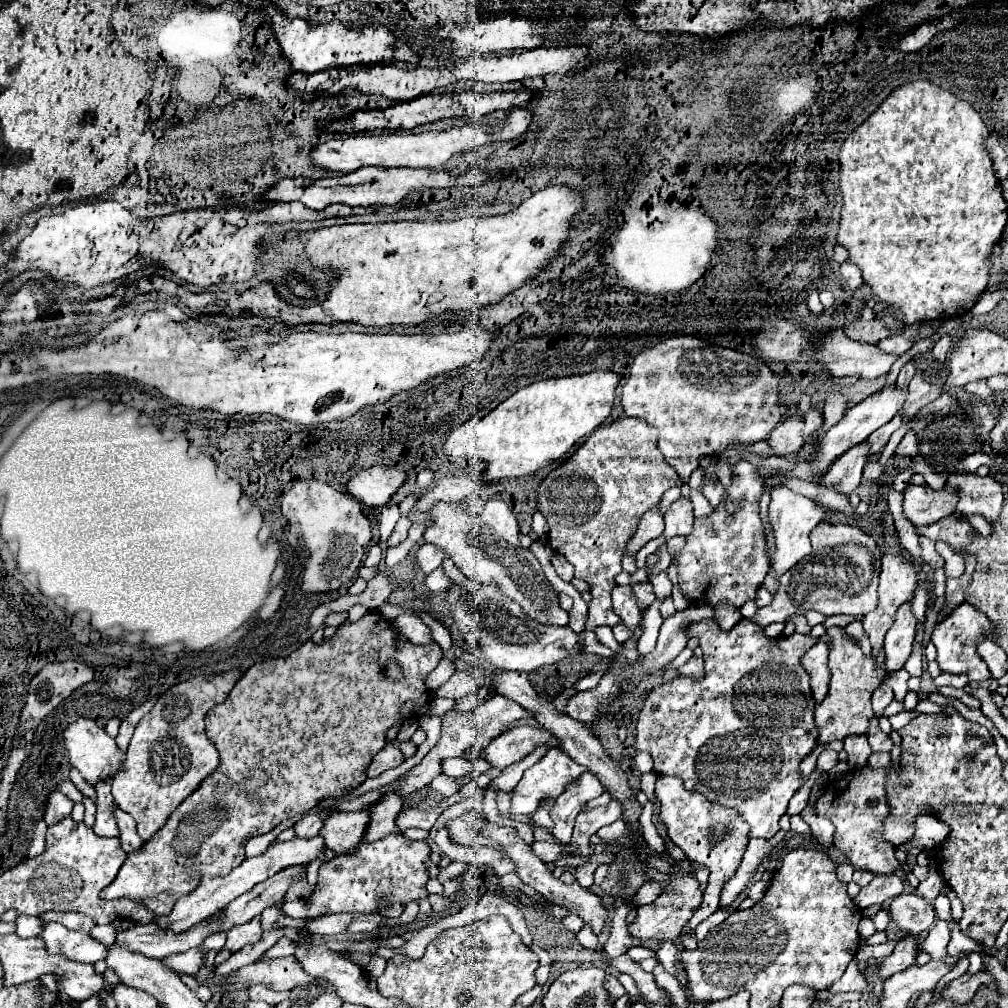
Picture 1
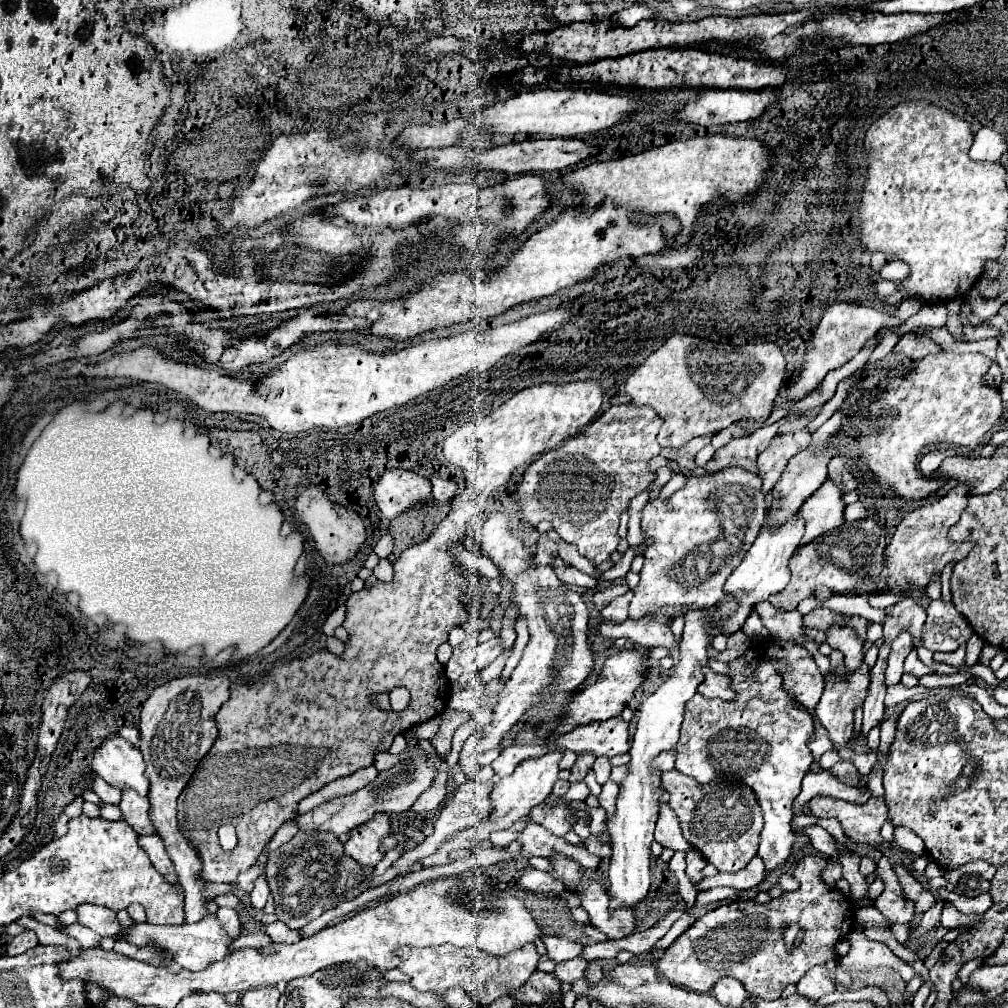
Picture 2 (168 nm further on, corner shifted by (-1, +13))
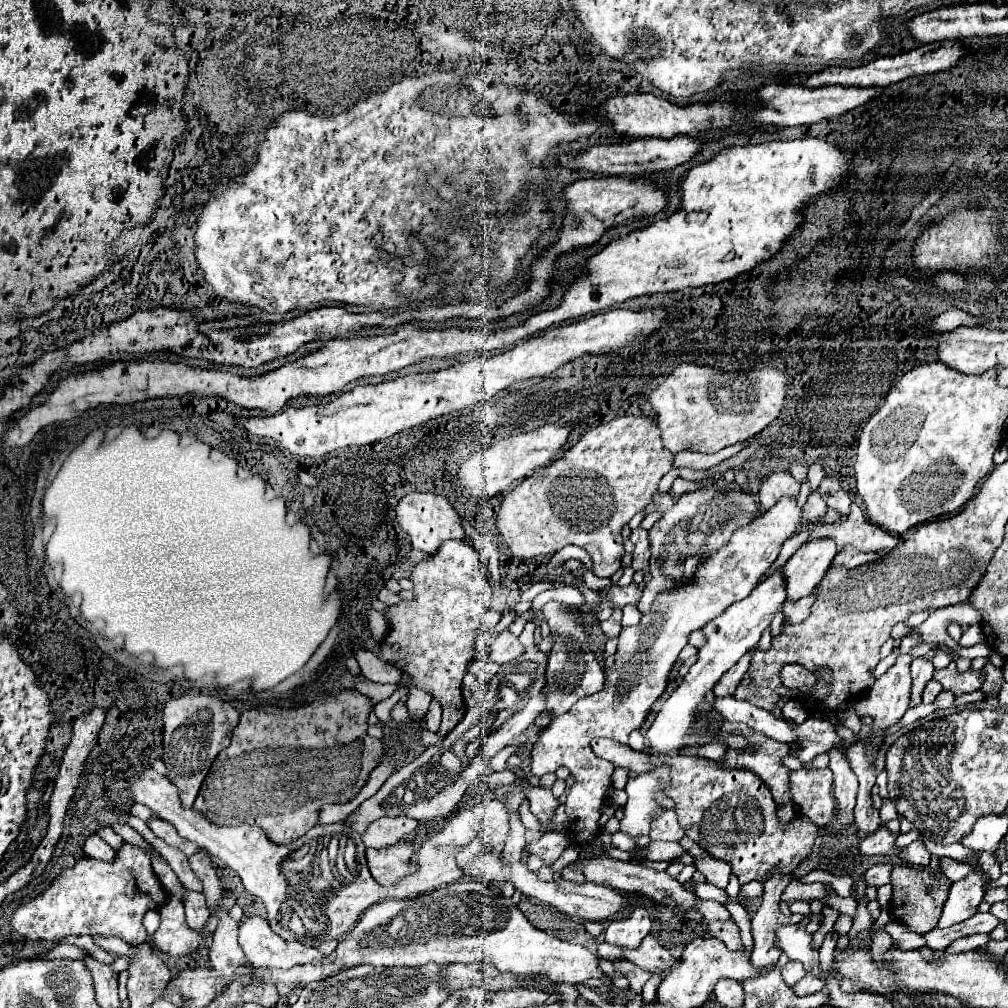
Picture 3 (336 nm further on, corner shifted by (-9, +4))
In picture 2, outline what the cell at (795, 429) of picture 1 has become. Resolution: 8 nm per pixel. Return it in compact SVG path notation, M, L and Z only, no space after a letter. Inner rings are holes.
M790 434L774 438L772 446L758 455L758 476L764 480L762 491L770 493L789 460L798 453L799 448Z

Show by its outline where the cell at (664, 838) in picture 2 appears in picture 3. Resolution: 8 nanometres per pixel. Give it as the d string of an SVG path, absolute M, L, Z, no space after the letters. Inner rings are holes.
M686 835L678 841L682 845L682 849L686 849L688 855L694 857L694 865L700 873L704 873L706 881L724 889L728 885L730 879L730 865L712 859L710 855L706 855L706 851L702 851L702 847L698 847L694 841L690 841Z

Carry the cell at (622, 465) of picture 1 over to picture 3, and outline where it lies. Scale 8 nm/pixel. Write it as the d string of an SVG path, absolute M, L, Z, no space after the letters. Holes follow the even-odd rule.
M634 415L616 417L590 429L560 459L544 467L542 471L526 477L512 493L508 493L500 505L496 527L512 553L522 559L546 557L556 553L564 545L578 545L590 553L594 574L608 578L622 567L622 557L626 553L622 545L622 527L628 525L628 521L650 503L652 493L656 491L660 479L672 467L672 461L674 455L664 449L654 419Z

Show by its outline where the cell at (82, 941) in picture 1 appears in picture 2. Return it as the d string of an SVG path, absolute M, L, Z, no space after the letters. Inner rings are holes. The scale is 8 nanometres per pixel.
M206 916L202 922L198 924L180 924L180 926L154 926L154 924L136 924L134 928L128 930L128 940L136 946L146 946L146 944L156 944L166 952L174 954L174 960L188 968L188 970L202 970L204 966L208 966L212 960L222 960L226 954L232 952L232 944L242 936L242 932L238 936L230 936L222 924L218 922L216 916Z

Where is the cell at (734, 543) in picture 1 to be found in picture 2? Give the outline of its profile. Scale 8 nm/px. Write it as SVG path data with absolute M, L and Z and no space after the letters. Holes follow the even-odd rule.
M726 468L718 474L690 476L686 486L674 492L666 502L656 498L648 502L642 510L642 532L648 540L644 552L644 566L640 572L640 582L632 588L634 598L630 602L630 616L642 618L650 612L666 610L668 616L676 618L688 610L702 610L718 604L726 598L724 584L728 574L742 562L742 554L750 550L754 538L758 536L760 526L766 518L766 494L760 490L762 482L756 474L750 474L742 468Z

